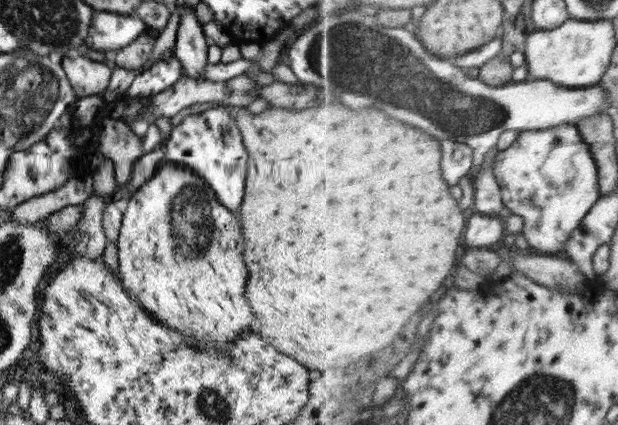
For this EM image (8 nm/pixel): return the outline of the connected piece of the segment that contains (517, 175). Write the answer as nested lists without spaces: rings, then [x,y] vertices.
[[[573,124],[523,131],[509,147],[497,152],[494,175],[502,188],[504,205],[524,220],[522,234],[528,244],[543,252],[559,252],[568,248],[569,237],[580,228],[584,218],[602,197],[599,170],[591,146],[585,142],[580,127]]]

